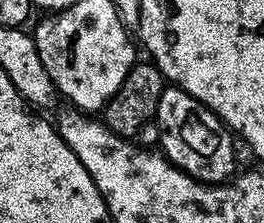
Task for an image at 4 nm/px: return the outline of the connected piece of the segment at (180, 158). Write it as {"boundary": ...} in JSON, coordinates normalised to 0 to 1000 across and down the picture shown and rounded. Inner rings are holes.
{"boundary":[[[625,386],[614,439],[598,439],[583,534],[606,574],[598,646],[614,695],[667,753],[686,753],[761,825],[841,825],[883,803],[898,767],[894,682],[879,668],[883,596],[750,439],[686,395]]]}

